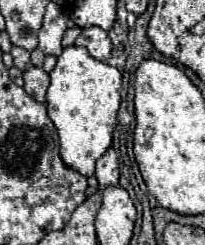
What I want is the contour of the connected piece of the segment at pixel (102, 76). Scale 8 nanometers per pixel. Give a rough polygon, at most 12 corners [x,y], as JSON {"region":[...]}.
{"region":[[68,46],[50,72],[62,160],[84,176],[112,142],[122,74]]}

